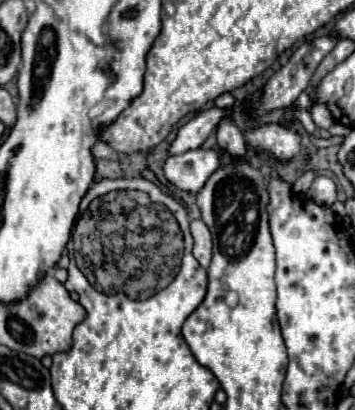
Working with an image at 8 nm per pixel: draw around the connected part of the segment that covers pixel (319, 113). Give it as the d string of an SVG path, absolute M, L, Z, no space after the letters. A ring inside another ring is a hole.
M316 104L312 108L312 118L314 118L316 126L320 126L320 128L330 128L334 124L334 118L330 118L330 110L326 110L326 106L322 106L322 104Z

